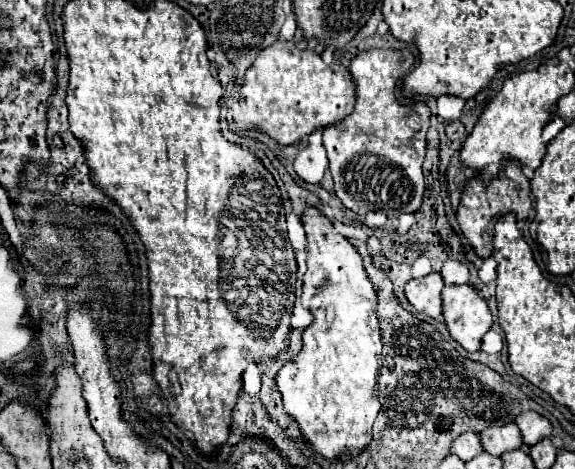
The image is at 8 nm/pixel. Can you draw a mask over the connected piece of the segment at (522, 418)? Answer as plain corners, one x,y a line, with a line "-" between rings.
534,410
522,412
516,418
516,424
518,424
520,432
522,432
522,438
524,438
526,446
534,446
536,442
540,442
542,438
548,438
552,434
552,422
548,418
544,418
544,416
540,416

